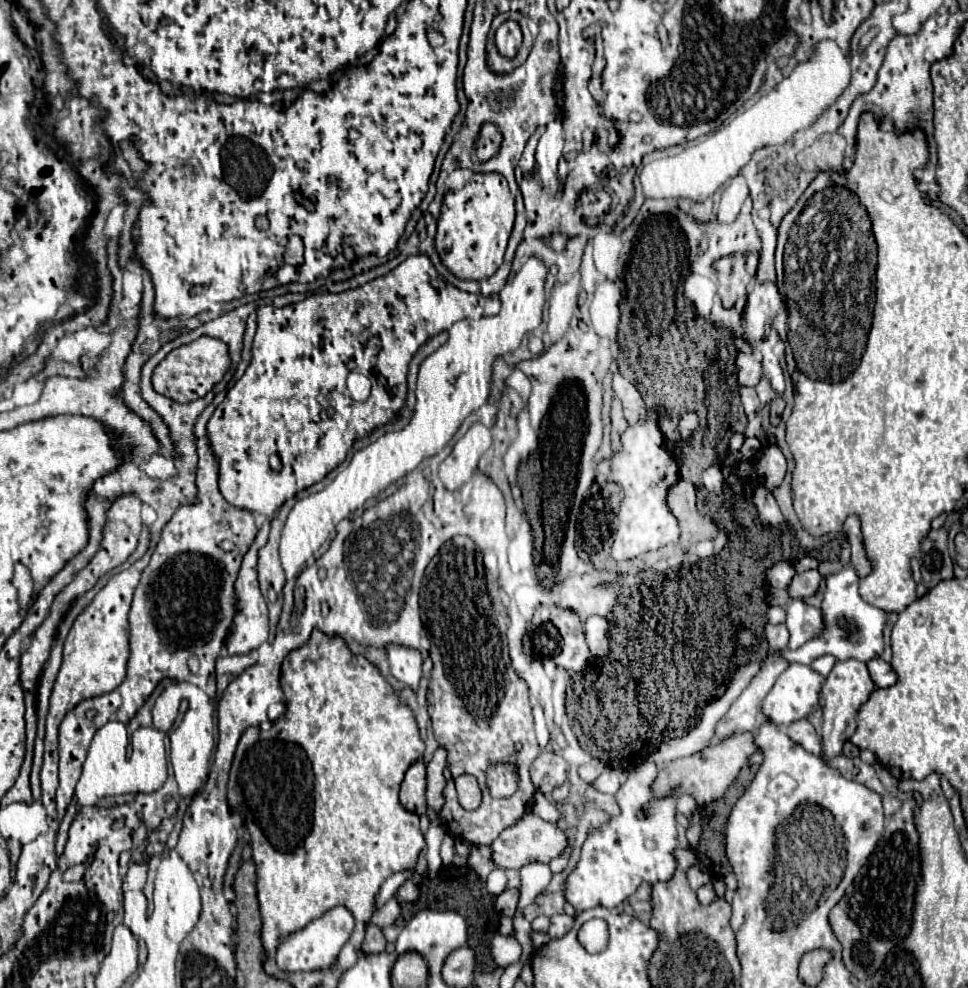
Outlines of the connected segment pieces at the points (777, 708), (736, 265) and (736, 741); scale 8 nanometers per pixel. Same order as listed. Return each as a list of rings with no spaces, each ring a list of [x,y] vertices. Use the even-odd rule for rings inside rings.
[[[789,664],[789,668],[779,674],[779,678],[773,684],[773,688],[765,696],[761,710],[777,726],[789,726],[791,722],[803,720],[803,718],[807,718],[809,714],[813,714],[817,710],[823,682],[825,682],[825,676],[815,672],[811,666]]]
[[[731,254],[715,262],[715,270],[719,274],[719,294],[725,306],[735,306],[745,298],[745,286],[751,282],[751,274],[747,272],[747,260],[743,254]]]
[[[739,734],[737,738],[725,738],[725,742],[719,742],[717,746],[707,746],[701,752],[687,756],[687,758],[679,758],[669,762],[657,782],[655,782],[655,790],[659,794],[667,794],[673,786],[681,788],[683,792],[689,792],[695,796],[699,806],[705,806],[717,798],[723,796],[723,792],[729,788],[729,784],[737,778],[739,770],[747,764],[747,758],[755,752],[757,748],[753,746],[753,734]]]

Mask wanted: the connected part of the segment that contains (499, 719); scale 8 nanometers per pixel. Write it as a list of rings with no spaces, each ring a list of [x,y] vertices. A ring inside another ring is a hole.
[[[467,536],[451,538],[429,562],[419,602],[423,620],[429,620],[433,672],[427,690],[427,708],[435,738],[447,750],[451,774],[473,774],[483,792],[483,804],[467,812],[457,802],[455,784],[449,780],[443,788],[445,804],[439,816],[443,818],[445,830],[455,838],[471,844],[491,844],[529,810],[529,800],[535,792],[529,780],[529,766],[541,748],[535,738],[527,684],[513,670],[509,658],[507,608],[497,594],[495,582],[489,590],[485,568],[479,572],[477,566],[479,554],[475,542]],[[517,742],[521,742],[521,750],[515,750]],[[493,764],[513,764],[517,768],[517,792],[513,796],[493,798],[489,794],[485,778]]]

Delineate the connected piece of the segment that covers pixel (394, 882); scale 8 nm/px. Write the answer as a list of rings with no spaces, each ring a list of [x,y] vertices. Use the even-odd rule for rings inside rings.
[[[407,870],[407,872],[397,872],[397,874],[393,874],[383,886],[381,886],[381,890],[379,890],[379,894],[375,896],[375,910],[379,910],[387,900],[391,900],[393,896],[395,896],[395,892],[397,892],[397,888],[411,876],[411,872],[413,870]]]

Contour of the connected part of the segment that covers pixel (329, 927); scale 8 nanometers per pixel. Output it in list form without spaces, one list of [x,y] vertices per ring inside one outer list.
[[[335,906],[335,908],[327,910],[321,918],[309,922],[305,928],[285,936],[279,942],[279,948],[277,948],[277,966],[283,972],[329,968],[335,962],[341,946],[347,942],[347,928],[353,928],[353,926],[355,926],[355,918],[353,918],[353,914],[345,906]]]

